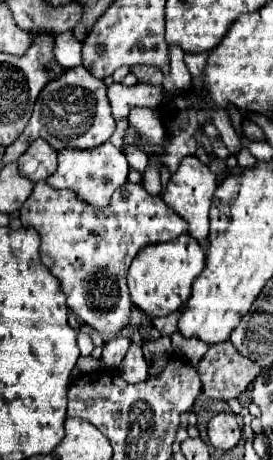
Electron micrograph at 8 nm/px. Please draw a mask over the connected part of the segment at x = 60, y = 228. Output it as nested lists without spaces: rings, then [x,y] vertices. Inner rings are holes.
[[[36,182],[30,198],[20,208],[22,226],[32,226],[40,234],[40,258],[44,266],[62,282],[62,292],[66,294],[68,308],[88,326],[96,328],[102,334],[114,334],[130,322],[130,292],[126,286],[126,272],[130,262],[148,244],[168,242],[184,232],[188,232],[188,222],[180,218],[166,202],[154,194],[148,194],[142,184],[126,182],[112,194],[112,202],[104,210],[92,210],[88,204],[80,202],[68,190],[52,190],[46,182]]]

